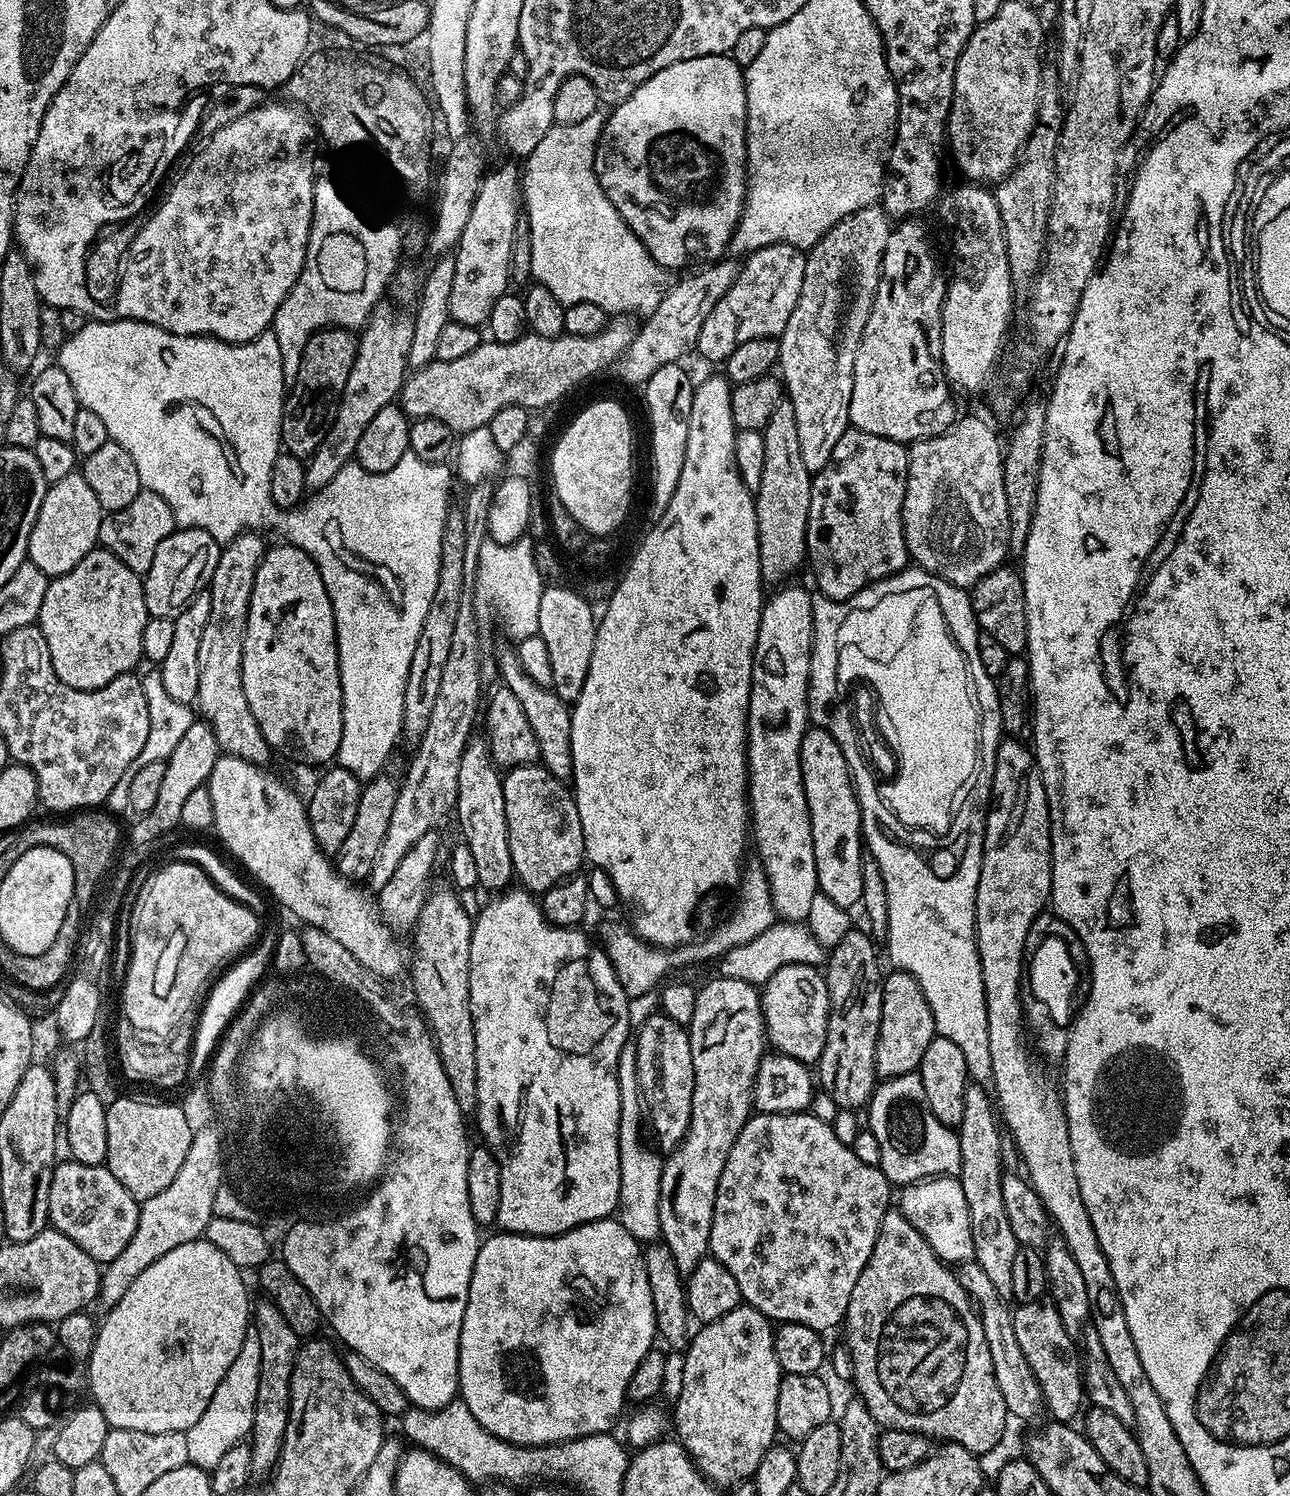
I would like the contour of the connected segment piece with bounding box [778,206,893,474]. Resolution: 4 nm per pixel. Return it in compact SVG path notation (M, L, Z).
M880 206L860 208L838 221L807 253L802 294L794 306L794 314L790 314L786 322L784 332L778 337L778 372L786 389L786 398L794 406L794 418L798 418L798 443L802 449L802 462L806 462L806 470L813 474L820 472L822 466L830 462L830 454L834 454L838 438L842 438L842 434L850 427L848 407L854 390L854 358L858 354L858 342L862 342L862 330L866 330L866 322L874 306L882 258L892 229L888 213Z

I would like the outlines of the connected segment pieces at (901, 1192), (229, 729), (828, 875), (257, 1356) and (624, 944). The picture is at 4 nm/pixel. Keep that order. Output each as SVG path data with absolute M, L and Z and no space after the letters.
M933 1174L931 1176L922 1176L918 1180L899 1181L890 1192L890 1208L893 1213L903 1217L904 1221L922 1238L922 1242L928 1248L928 1251L940 1258L949 1258L954 1256L972 1255L972 1219L968 1213L968 1203L964 1188L959 1179L952 1174Z
M256 530L243 532L221 547L218 566L214 566L212 582L206 589L210 594L210 618L198 645L198 694L194 704L198 712L200 707L199 715L214 730L221 753L264 766L270 749L242 686L242 646L250 614L250 594L254 590L254 574L266 551L266 543L260 536L263 535Z
M809 727L800 747L800 769L814 834L814 866L817 889L845 910L857 907L862 898L862 862L866 855L860 826L860 803L852 772L836 739L825 728Z
M249 1330L246 1334L246 1342L242 1342L242 1351L238 1353L238 1358L234 1358L234 1366L226 1370L226 1378L218 1382L218 1390L214 1390L214 1398L206 1402L206 1410L194 1418L194 1422L184 1432L186 1438L186 1454L188 1455L187 1467L207 1470L226 1454L226 1450L234 1450L241 1447L247 1441L252 1429L252 1419L254 1418L254 1402L258 1402L258 1378L262 1370L262 1342L258 1342L258 1334Z
M614 920L602 923L598 928L598 936L597 939L604 949L605 956L611 962L620 988L631 999L646 995L668 972L672 974L682 968L691 969L700 960L705 961L710 954L710 949L704 940L697 940L694 944L684 944L670 950L649 950L644 943L634 942L633 934L628 931L624 923Z

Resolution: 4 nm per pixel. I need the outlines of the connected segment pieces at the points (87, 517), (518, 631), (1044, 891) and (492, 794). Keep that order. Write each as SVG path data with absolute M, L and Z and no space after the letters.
M79 471L66 474L66 478L49 484L46 498L42 498L42 510L38 510L38 518L30 530L27 559L32 560L34 566L38 566L38 570L50 578L74 570L74 566L78 566L78 562L82 562L82 558L86 558L86 554L99 545L100 523L104 521L105 515L104 508L98 506L98 497L94 495L94 490L90 490L90 482L86 482L84 475Z
M525 534L506 544L489 538L482 542L479 551L474 603L481 611L494 610L500 618L503 630L514 642L538 634L539 603L546 587L537 563L534 562L534 542L529 538L530 536Z
M1004 738L996 746L996 765L992 779L992 799L984 823L984 853L976 891L976 909L980 915L980 933L984 961L988 967L988 987L1008 988L1016 976L1016 963L1021 963L1020 939L1032 917L1049 907L1052 895L1052 823L1048 817L1048 799L1044 780L1036 767L1033 749L1023 739Z
M474 734L462 750L462 763L458 765L458 798L454 820L460 823L459 839L470 846L474 866L478 870L478 885L496 894L513 883L510 858L510 830L506 826L506 798L501 769L490 754L490 746L483 735Z

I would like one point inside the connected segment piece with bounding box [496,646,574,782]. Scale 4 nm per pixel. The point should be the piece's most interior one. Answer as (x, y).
(549, 716)

